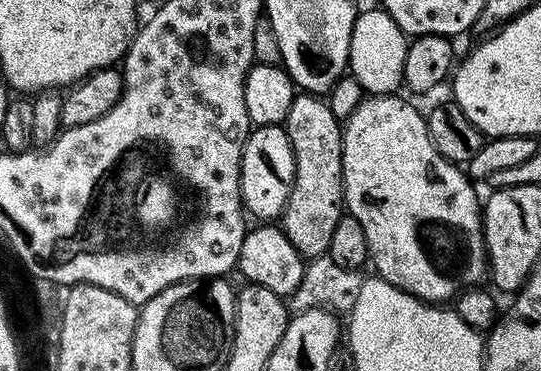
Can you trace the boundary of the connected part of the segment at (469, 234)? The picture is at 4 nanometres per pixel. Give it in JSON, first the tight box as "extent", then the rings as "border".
{"extent":[341,93,489,305],"border":[[[397,93],[392,95],[369,95],[359,105],[359,109],[355,109],[355,113],[351,113],[351,117],[344,120],[341,141],[343,145],[341,179],[345,182],[345,207],[348,214],[353,215],[355,221],[359,221],[359,225],[363,225],[363,233],[367,237],[367,249],[369,250],[371,267],[377,270],[374,272],[391,285],[411,293],[416,299],[424,299],[426,303],[441,305],[446,301],[456,300],[457,296],[466,287],[478,286],[482,282],[481,278],[483,280],[486,278],[489,270],[489,254],[485,248],[483,203],[480,198],[477,200],[477,191],[473,188],[475,186],[474,180],[458,164],[447,161],[447,157],[443,157],[439,153],[439,149],[435,149],[425,124],[426,116],[422,112],[420,115],[407,100],[400,99],[399,96],[400,94]]]}

